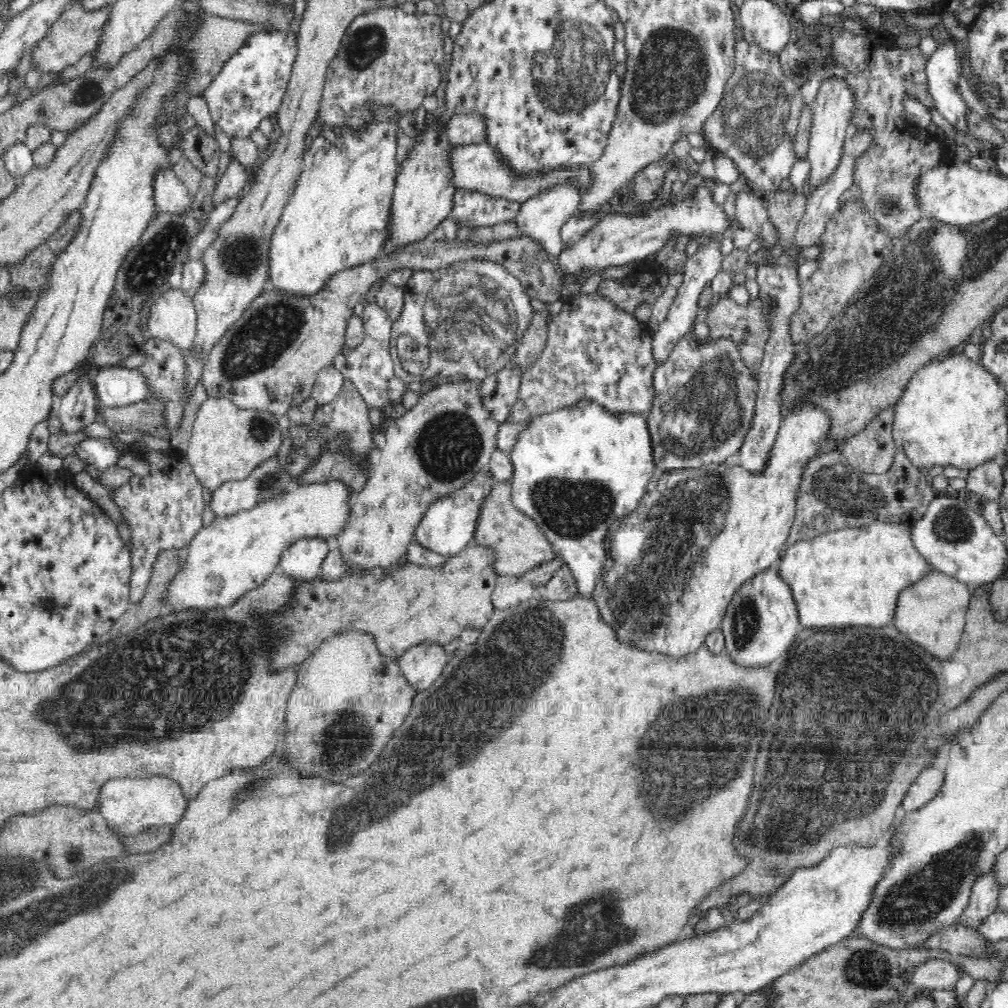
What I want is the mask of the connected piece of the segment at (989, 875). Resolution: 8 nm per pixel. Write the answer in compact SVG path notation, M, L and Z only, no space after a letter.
M994 866L976 877L971 886L968 906L958 922L973 928L980 919L998 910L997 904L1001 887L999 879L996 878Z

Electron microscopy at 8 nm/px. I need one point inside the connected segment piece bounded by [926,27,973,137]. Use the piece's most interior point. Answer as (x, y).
(943, 74)

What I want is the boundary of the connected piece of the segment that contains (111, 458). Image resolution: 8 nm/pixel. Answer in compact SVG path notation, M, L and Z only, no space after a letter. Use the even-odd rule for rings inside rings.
M84 437L73 450L73 455L86 464L95 464L98 470L116 466L124 453L109 438Z

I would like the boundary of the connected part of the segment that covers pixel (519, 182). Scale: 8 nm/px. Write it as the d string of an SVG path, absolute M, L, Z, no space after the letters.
M482 142L482 144L460 145L452 152L452 179L456 188L478 189L494 197L508 199L514 203L524 203L529 198L538 196L554 189L556 185L575 186L580 197L586 193L594 182L590 164L580 165L560 165L542 171L532 171L531 173L520 173L510 165L501 155L501 152L492 143Z

